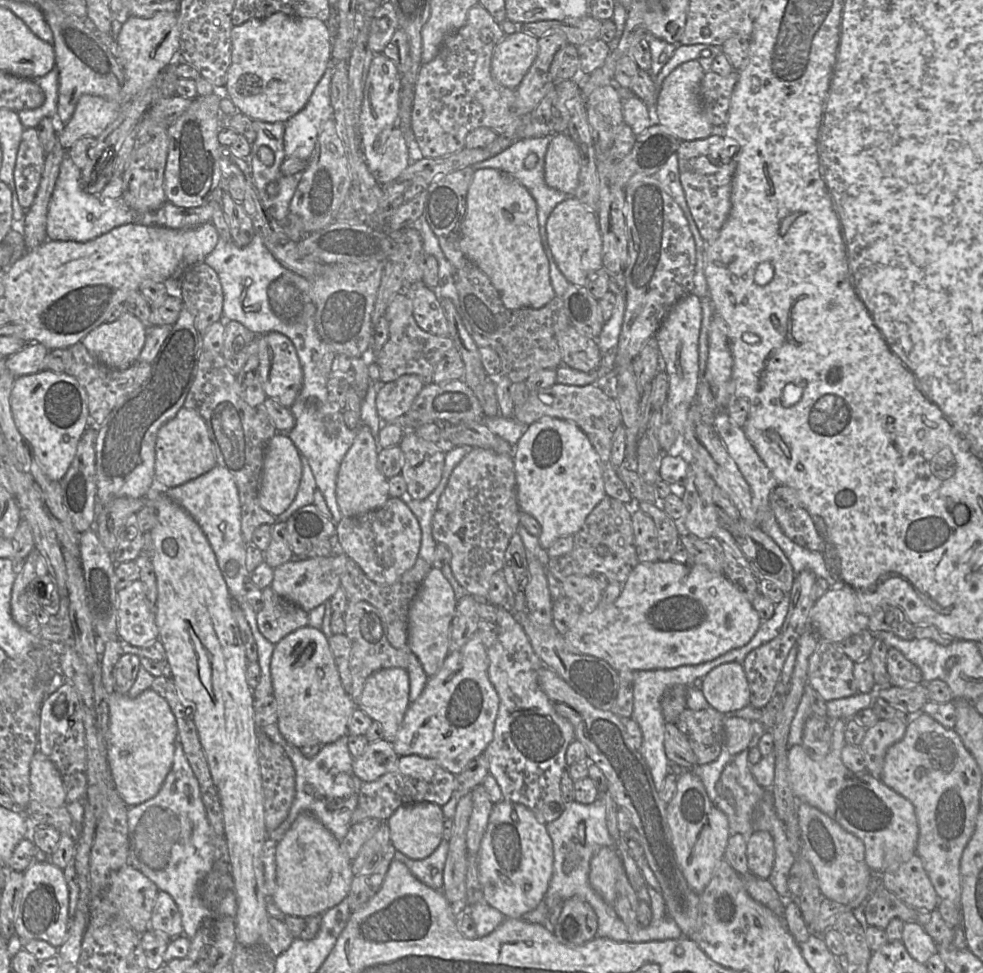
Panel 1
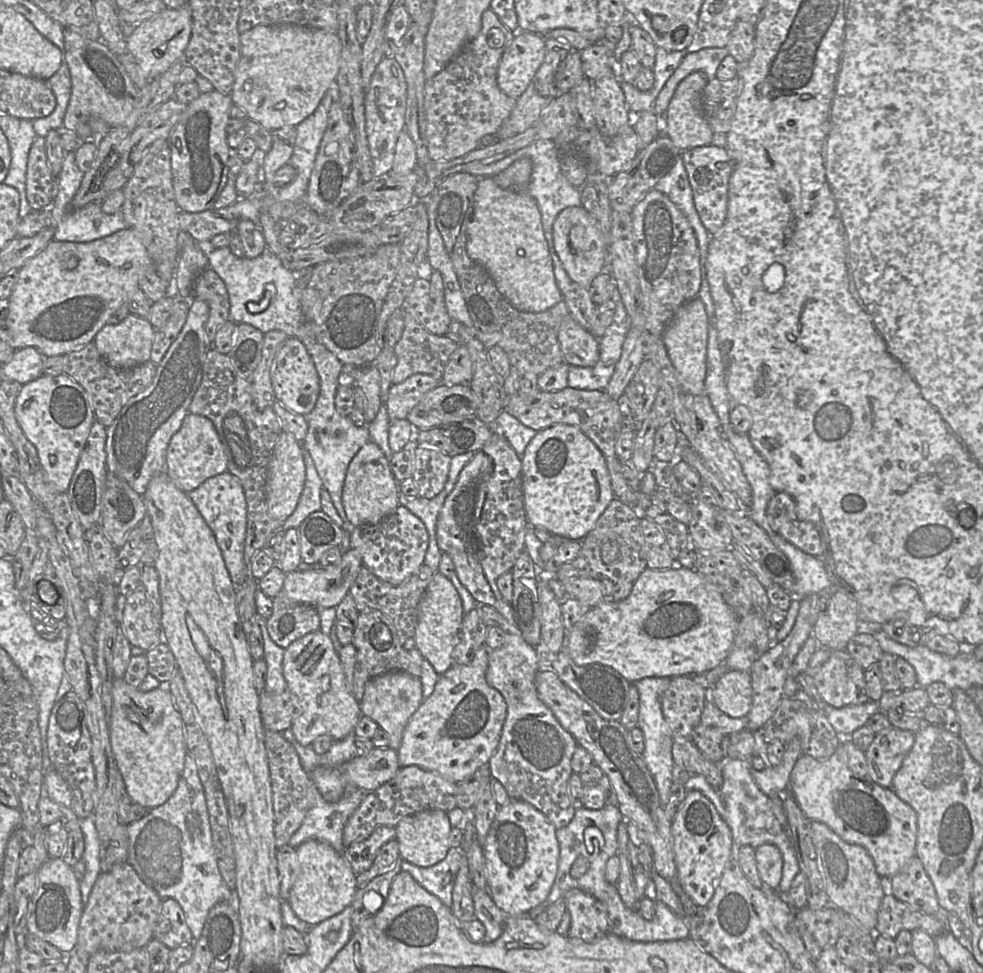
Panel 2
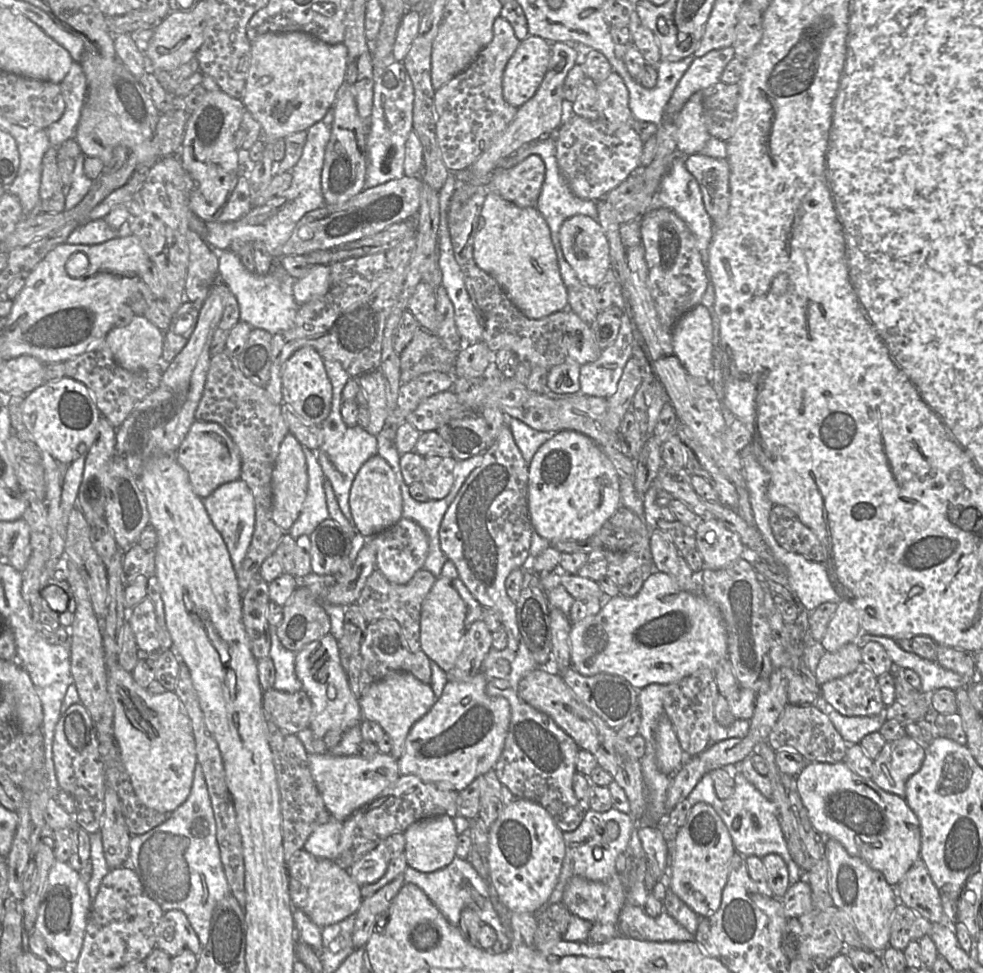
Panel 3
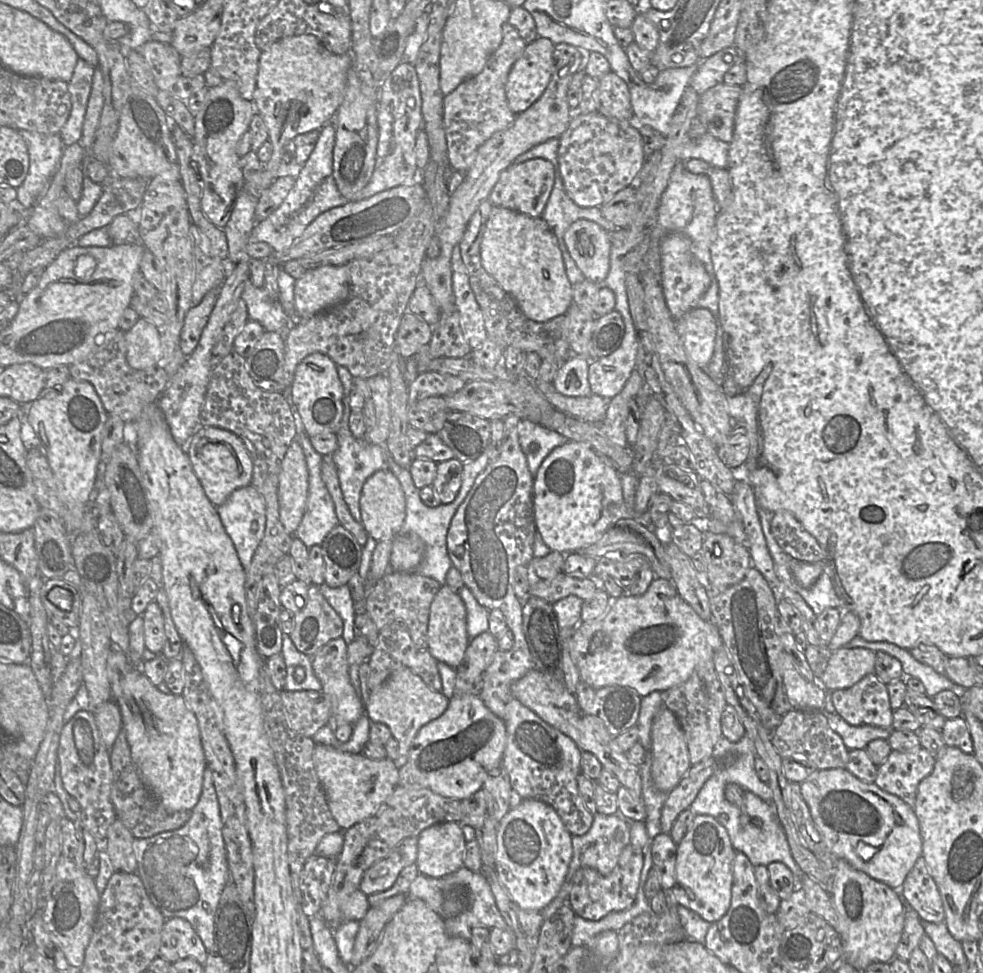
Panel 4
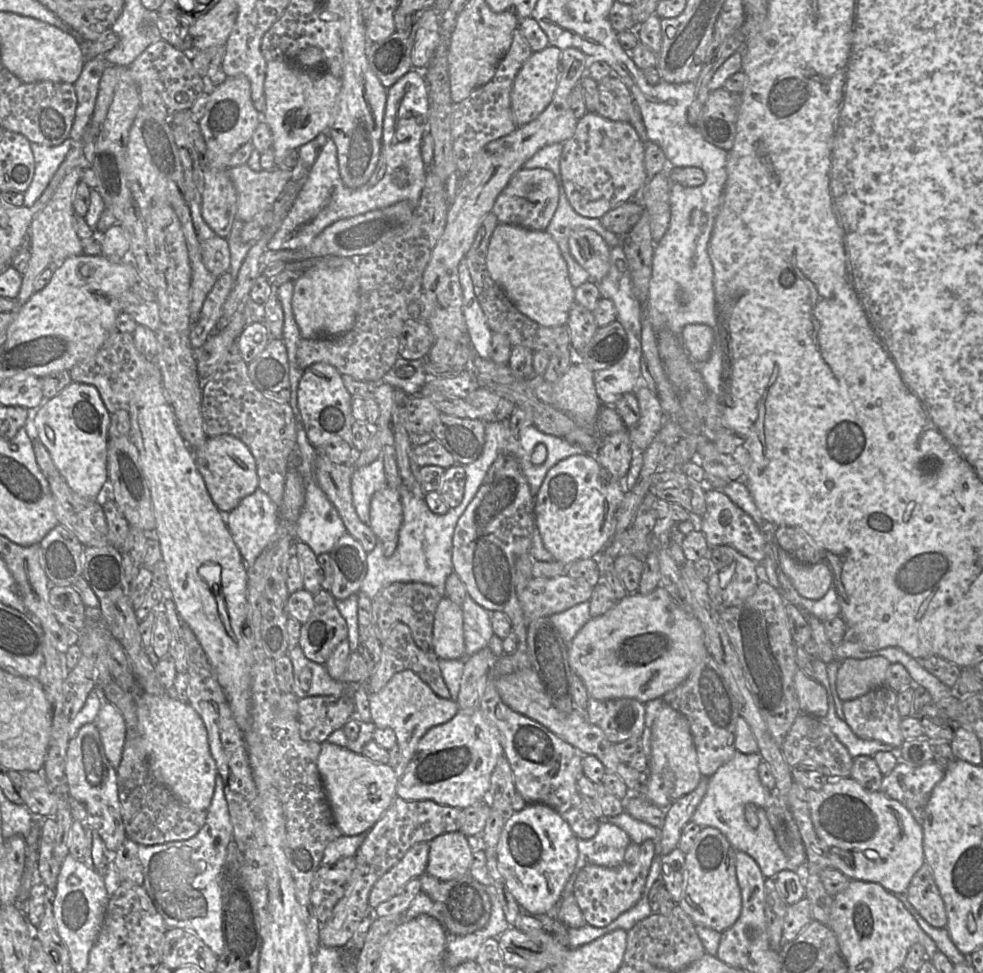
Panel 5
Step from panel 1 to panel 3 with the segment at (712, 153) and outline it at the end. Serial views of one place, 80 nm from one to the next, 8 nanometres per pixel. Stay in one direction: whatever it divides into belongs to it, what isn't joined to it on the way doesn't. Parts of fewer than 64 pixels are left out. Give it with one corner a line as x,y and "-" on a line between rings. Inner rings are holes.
701,153
685,157
687,170
698,182
703,202
713,225
722,224
730,208
730,164

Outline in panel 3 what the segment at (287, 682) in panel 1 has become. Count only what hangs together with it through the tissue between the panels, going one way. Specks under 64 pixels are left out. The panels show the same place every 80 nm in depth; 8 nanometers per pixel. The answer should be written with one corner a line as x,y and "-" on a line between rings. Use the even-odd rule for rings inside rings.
327,634
313,641
296,653
295,672
302,683
302,690
312,704
308,729
315,738
322,739
330,731
342,731
359,725
363,720
361,707
348,684
347,675
341,665
339,640

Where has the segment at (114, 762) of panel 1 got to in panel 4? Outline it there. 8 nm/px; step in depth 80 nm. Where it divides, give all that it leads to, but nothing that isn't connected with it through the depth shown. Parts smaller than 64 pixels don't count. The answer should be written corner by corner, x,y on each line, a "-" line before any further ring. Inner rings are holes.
115,647
108,656
108,671
113,701
119,706
122,730
141,780
167,809
192,811
200,799
203,774
208,769
196,716
182,696
160,692

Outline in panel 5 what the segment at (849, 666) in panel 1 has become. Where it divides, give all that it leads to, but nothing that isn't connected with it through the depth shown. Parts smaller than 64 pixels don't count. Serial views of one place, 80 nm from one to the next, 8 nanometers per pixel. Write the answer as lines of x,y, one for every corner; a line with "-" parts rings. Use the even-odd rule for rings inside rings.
887,685
876,687
866,694
842,702
845,722
852,732
863,740
877,740
894,748
899,748
904,739
900,731
902,717
898,711
897,693

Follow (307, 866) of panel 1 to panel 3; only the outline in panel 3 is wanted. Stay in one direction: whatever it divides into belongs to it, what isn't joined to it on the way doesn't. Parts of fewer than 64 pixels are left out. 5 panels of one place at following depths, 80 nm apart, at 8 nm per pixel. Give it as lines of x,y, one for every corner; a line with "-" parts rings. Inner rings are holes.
318,859
302,911
315,925
323,928
354,916
362,900
360,886
347,870
343,869
337,861

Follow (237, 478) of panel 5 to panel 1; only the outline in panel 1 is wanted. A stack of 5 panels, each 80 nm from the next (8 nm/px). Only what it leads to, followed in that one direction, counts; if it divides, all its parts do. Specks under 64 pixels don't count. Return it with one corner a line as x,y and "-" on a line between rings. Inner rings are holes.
181,408
158,430
155,442
155,481
170,488
182,485
214,468
217,464
205,421
195,410

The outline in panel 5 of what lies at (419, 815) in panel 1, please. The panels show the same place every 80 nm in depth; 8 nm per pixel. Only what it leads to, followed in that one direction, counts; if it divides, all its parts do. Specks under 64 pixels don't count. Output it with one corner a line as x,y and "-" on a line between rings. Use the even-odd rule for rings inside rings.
460,831
439,835
429,842
426,873
442,880
453,880
469,874
473,850

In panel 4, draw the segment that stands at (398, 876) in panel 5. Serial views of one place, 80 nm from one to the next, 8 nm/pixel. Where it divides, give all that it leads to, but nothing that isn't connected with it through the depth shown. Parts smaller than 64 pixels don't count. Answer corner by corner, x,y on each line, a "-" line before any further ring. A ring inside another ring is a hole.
417,838
403,840
386,858
364,873
359,890
367,897
388,890
404,868
415,864
417,854

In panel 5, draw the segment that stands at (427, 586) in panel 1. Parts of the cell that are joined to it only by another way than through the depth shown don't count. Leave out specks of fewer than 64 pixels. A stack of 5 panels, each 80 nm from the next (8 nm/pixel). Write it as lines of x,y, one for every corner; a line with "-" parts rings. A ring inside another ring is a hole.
448,597
440,600
434,616
433,652
443,660
465,659
462,607

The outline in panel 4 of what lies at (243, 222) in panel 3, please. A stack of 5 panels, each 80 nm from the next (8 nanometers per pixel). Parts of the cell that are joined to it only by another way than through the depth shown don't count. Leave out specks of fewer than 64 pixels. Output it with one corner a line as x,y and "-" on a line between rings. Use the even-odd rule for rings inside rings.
332,122
327,123
320,129
319,138
306,163
295,179
295,185
289,192
283,203
265,220
255,223
249,242
263,242
272,247
274,252
282,252
290,248
299,239
305,229
322,213
346,204
349,200
339,192
333,178
333,148
335,145
335,127

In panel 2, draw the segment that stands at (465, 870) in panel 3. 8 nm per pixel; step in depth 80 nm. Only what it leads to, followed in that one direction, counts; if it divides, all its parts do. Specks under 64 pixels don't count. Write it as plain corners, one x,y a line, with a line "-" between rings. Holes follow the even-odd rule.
450,847
446,857
430,867
419,867
400,858
399,866
408,872
425,890
436,896
451,909
453,881
465,863
465,854
460,848
-
472,887
474,915
485,927
483,942
492,943
503,933
506,920
510,917
496,906
487,889

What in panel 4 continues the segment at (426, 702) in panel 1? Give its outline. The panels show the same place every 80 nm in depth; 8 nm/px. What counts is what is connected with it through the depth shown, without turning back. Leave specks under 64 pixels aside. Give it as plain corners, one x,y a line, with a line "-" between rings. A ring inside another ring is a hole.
454,695
446,711
420,728
413,739
404,766
398,769
398,785
427,788
443,797
464,800
482,789
489,772
501,765
506,746
504,722
492,713
479,695

